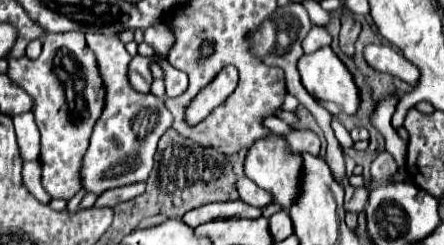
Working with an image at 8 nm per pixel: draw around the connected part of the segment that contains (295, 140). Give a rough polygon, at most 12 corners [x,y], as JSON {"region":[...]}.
{"region":[[312,130],[286,134],[292,152],[318,156],[320,138]]}

